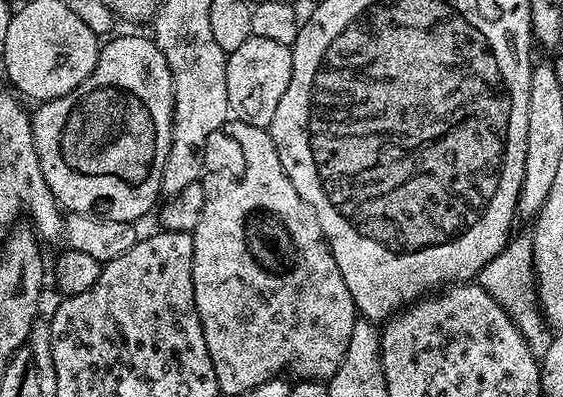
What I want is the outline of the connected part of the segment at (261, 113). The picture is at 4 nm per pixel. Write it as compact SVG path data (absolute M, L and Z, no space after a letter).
M249 37L239 51L227 57L227 99L232 116L238 121L246 121L260 129L268 129L287 83L291 83L293 50L283 43L271 39Z

